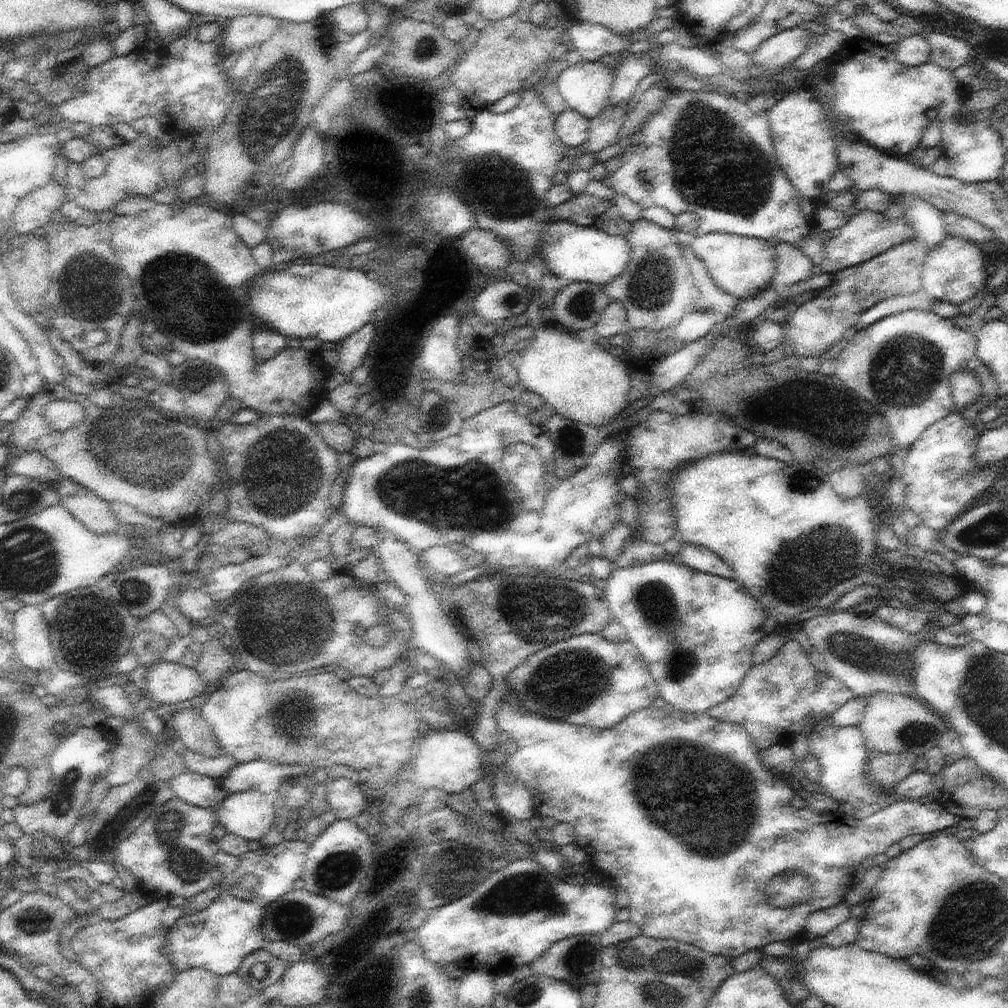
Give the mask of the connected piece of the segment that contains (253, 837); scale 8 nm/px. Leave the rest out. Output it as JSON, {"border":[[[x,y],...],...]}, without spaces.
{"border":[[[257,791],[238,792],[228,796],[215,812],[226,833],[240,836],[248,842],[260,842],[276,818],[272,797]]]}

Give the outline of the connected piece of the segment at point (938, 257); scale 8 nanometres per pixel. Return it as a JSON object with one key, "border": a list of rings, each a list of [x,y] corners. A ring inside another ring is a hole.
{"border":[[[948,234],[940,246],[927,253],[922,268],[922,290],[936,300],[958,305],[970,300],[980,291],[986,292],[988,274],[984,257],[978,244]]]}

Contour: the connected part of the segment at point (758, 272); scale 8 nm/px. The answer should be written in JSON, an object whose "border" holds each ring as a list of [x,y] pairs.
{"border":[[[722,232],[696,233],[694,237],[690,244],[694,254],[704,262],[712,280],[727,294],[745,300],[772,286],[776,274],[776,247],[768,246],[766,240]]]}

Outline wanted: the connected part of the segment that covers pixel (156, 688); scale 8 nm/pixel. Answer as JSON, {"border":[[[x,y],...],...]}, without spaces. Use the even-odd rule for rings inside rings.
{"border":[[[162,661],[154,670],[148,668],[145,681],[150,699],[161,705],[191,700],[212,689],[195,668],[176,662]]]}

